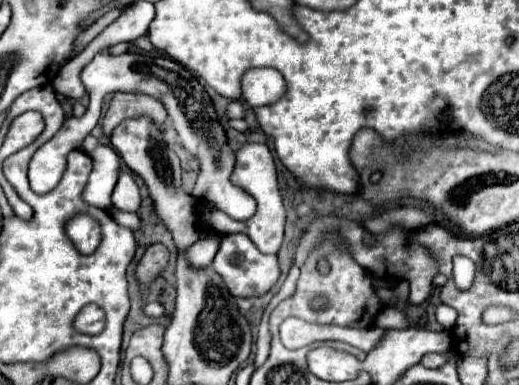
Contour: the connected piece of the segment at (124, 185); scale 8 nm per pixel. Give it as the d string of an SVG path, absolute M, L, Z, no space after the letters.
M120 174L120 180L112 192L112 206L118 210L138 210L140 206L140 192L130 174Z

